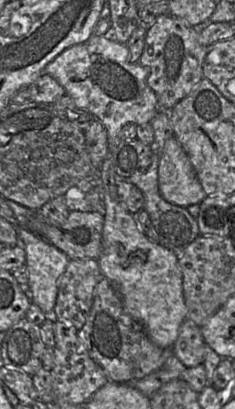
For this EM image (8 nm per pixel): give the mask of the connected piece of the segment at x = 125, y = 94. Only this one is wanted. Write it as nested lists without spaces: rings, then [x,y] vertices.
[[[91,35],[86,42],[65,49],[45,66],[43,73],[52,76],[64,88],[66,95],[72,98],[77,108],[87,110],[102,123],[107,131],[107,149],[115,150],[121,141],[119,132],[125,124],[151,123],[158,112],[157,97],[146,82],[147,69],[138,62],[129,62],[126,44],[109,40],[103,35]]]

